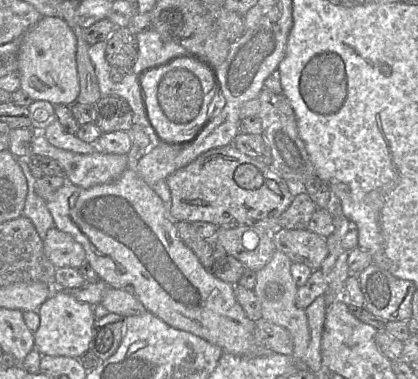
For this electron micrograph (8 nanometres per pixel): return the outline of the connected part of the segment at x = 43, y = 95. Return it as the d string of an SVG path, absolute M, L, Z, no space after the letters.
M42 17L22 37L17 73L20 90L33 101L71 106L80 91L76 63L76 37L69 25L56 17Z

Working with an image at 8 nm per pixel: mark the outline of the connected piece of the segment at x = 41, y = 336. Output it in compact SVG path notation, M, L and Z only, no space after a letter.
M65 291L53 293L38 309L39 328L33 333L34 349L41 355L79 358L89 351L96 319L92 305L81 302Z

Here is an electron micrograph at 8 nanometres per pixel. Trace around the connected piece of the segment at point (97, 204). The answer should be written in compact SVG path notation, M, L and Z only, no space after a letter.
M133 125L132 146L126 154L127 168L122 175L107 184L81 188L69 182L46 201L54 227L71 235L85 251L86 262L109 287L135 296L147 311L168 325L192 333L223 349L224 352L247 357L262 357L273 352L254 340L255 321L247 317L234 295L234 285L227 283L204 268L199 259L178 237L175 222L168 216L168 207L137 173L139 159L158 140L152 129Z

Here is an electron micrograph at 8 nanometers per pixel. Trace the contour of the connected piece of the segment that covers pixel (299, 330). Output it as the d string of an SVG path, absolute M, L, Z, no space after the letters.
M276 250L270 261L256 271L256 284L253 289L262 308L262 319L287 329L293 339L294 359L303 359L310 343L311 333L305 309L298 308L296 297L298 286L291 275L292 260L280 250Z

